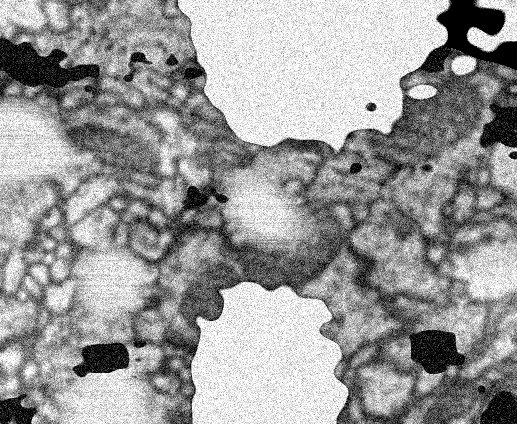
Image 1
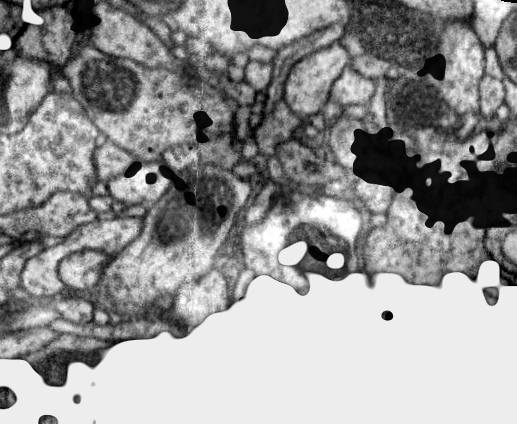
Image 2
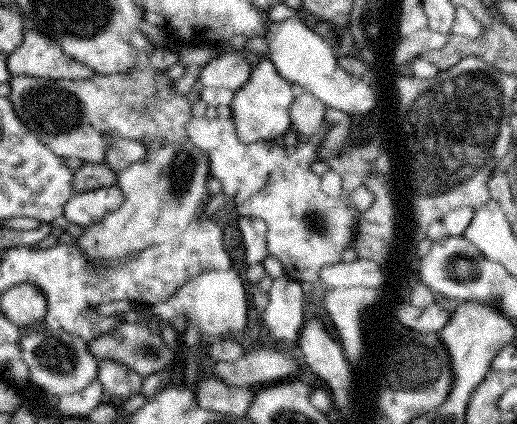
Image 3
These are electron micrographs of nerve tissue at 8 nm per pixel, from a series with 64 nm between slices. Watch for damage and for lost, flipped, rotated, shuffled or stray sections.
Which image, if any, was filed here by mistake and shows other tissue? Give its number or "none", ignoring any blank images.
1

